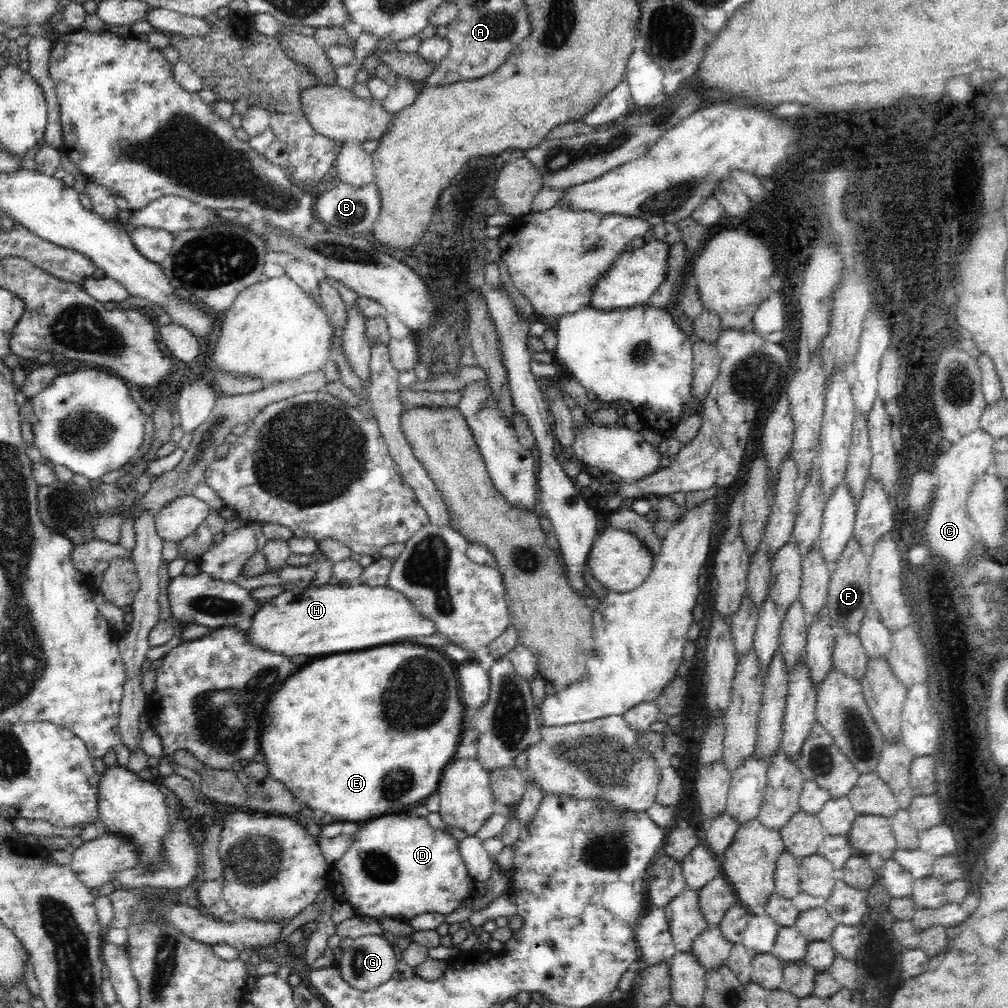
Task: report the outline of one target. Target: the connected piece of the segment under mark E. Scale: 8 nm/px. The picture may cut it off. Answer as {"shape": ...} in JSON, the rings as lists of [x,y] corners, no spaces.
{"shape":[[[402,642],[402,644],[386,644],[370,650],[358,650],[358,652],[342,652],[342,654],[330,654],[324,658],[316,658],[308,662],[300,672],[286,678],[286,682],[274,692],[274,698],[268,702],[266,710],[270,722],[262,728],[260,734],[260,753],[264,756],[264,764],[267,765],[269,777],[284,785],[289,790],[302,790],[302,794],[296,794],[301,806],[308,806],[316,812],[321,820],[329,819],[332,822],[354,822],[356,824],[366,822],[370,818],[380,818],[386,814],[398,814],[402,811],[412,812],[416,806],[424,804],[432,794],[437,793],[445,769],[453,762],[458,744],[461,742],[462,720],[469,715],[462,698],[460,688],[456,682],[454,664],[438,649],[430,650],[426,645],[416,642]]]}

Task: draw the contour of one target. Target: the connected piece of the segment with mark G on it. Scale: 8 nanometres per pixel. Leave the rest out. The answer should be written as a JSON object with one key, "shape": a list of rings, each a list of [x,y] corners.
{"shape":[[[365,934],[355,938],[352,944],[342,949],[341,958],[336,962],[340,975],[356,989],[368,990],[392,979],[396,970],[396,954],[392,944],[382,935]]]}

